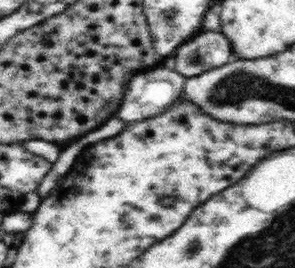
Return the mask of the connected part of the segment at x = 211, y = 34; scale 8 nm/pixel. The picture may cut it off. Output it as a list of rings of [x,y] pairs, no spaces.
[[[201,30],[199,36],[177,47],[169,64],[181,77],[199,76],[208,70],[219,68],[234,58],[229,58],[231,49],[223,34],[217,31]]]

